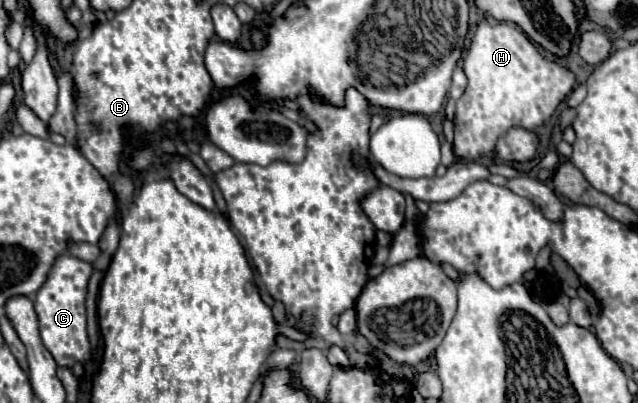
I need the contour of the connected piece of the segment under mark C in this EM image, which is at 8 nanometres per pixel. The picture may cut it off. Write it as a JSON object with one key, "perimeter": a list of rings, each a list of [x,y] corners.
{"perimeter":[[[61,255],[61,259],[57,259],[57,263],[53,265],[53,271],[49,273],[49,279],[35,295],[35,313],[39,315],[41,341],[59,367],[71,369],[75,363],[85,363],[89,359],[85,299],[91,275],[93,275],[91,263],[71,255]]]}

